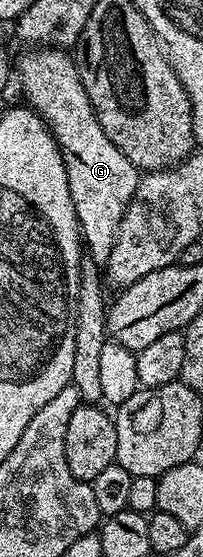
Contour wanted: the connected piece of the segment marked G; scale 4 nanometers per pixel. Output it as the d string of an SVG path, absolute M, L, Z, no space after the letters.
M36 46L28 50L20 60L20 88L28 99L25 100L27 107L34 109L44 119L44 123L55 136L60 151L64 153L70 198L74 202L76 216L80 219L80 235L87 255L93 264L107 265L110 250L114 246L117 234L120 233L120 219L124 217L124 211L127 210L140 184L141 173L130 162L130 158L126 158L126 154L122 154L122 150L118 150L118 146L114 146L114 142L106 138L106 130L102 130L94 114L94 106L82 86L76 61L65 49Z

